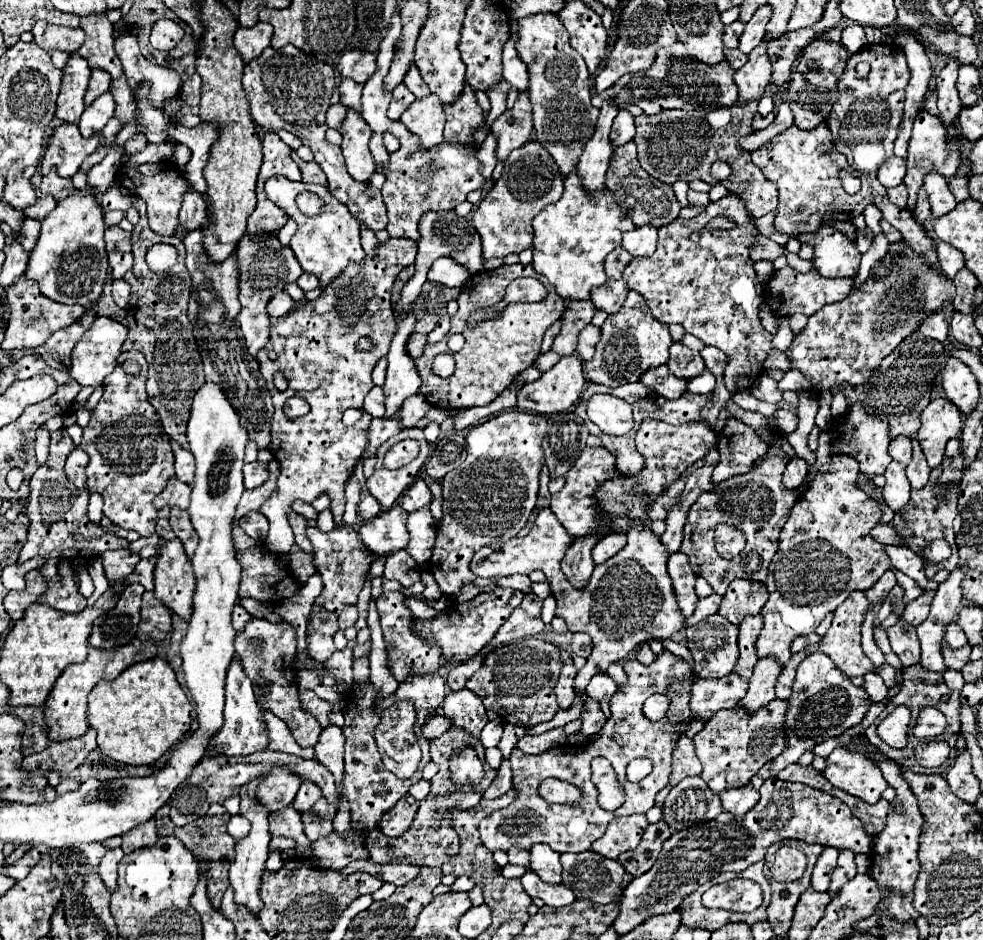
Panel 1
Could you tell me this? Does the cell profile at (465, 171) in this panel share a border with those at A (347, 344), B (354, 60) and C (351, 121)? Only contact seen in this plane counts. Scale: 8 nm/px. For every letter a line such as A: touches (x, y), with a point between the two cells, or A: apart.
A: touches (404, 237)
B: touches (375, 70)
C: touches (366, 122)

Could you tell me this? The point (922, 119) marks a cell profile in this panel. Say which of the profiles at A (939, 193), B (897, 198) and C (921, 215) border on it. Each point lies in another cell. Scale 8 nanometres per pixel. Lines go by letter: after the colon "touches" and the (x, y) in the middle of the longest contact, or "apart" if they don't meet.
A: touches (934, 172)
B: touches (907, 193)
C: touches (916, 197)

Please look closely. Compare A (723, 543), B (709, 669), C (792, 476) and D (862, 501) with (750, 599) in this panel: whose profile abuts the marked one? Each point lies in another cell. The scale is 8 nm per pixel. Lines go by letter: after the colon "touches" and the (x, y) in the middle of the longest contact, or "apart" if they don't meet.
A: apart
B: touches (728, 619)
C: apart
D: touches (767, 598)

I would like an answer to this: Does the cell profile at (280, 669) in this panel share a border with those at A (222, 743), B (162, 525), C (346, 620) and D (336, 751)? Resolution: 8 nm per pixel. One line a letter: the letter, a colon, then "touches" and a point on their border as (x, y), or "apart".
A: touches (244, 671)
B: apart
C: apart
D: touches (318, 737)

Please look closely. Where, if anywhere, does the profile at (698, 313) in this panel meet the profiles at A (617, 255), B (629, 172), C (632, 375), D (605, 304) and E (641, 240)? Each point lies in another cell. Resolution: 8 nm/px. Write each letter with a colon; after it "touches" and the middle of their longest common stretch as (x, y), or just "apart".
A: touches (625, 266)
B: touches (668, 223)
C: touches (649, 307)
D: touches (626, 283)
E: touches (655, 248)

